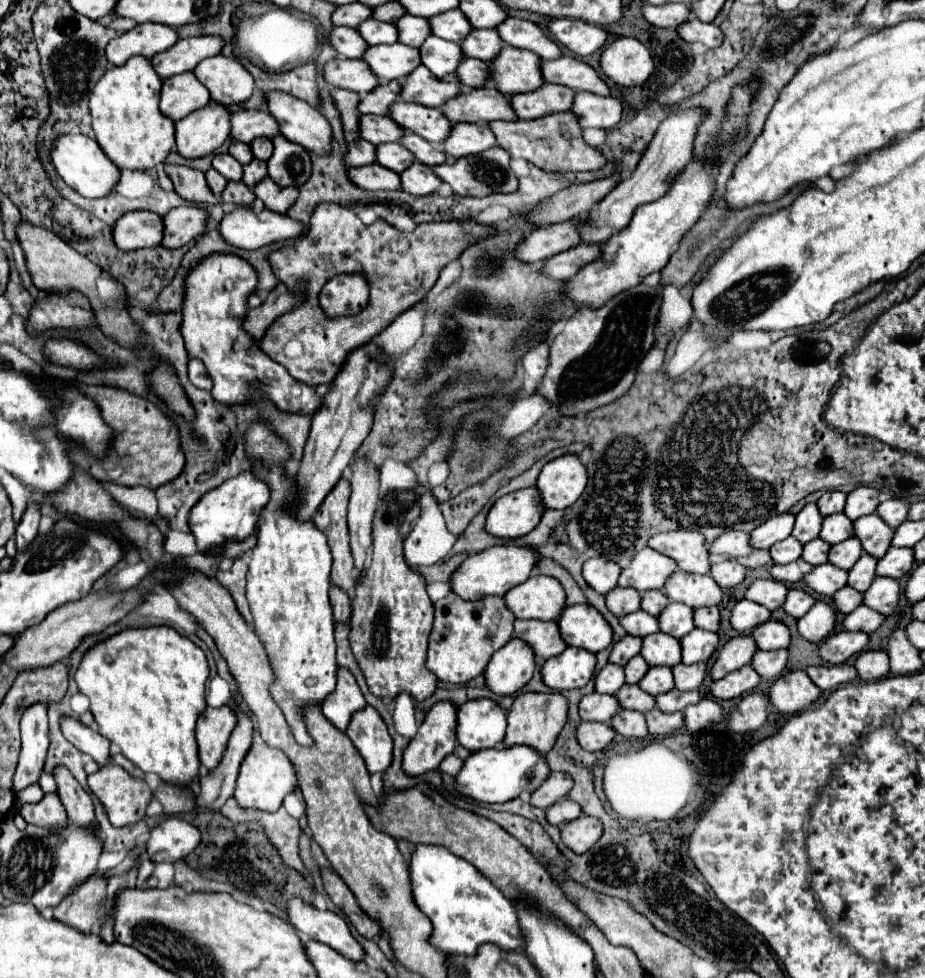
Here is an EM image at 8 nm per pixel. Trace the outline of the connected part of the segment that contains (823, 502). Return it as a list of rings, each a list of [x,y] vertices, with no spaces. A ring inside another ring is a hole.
[[[834,490],[834,492],[824,492],[820,496],[820,500],[816,502],[818,510],[822,516],[830,516],[830,514],[836,514],[836,512],[844,512],[844,504],[846,504],[846,494],[840,492],[840,490]]]

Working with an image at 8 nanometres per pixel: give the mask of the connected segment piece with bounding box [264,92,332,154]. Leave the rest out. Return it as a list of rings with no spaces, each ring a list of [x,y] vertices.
[[[286,92],[264,94],[268,112],[278,122],[280,134],[296,144],[302,144],[310,152],[326,152],[330,148],[332,130],[320,110],[296,100]]]

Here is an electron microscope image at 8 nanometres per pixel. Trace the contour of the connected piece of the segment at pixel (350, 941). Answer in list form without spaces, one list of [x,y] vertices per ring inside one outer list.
[[[290,898],[286,902],[288,922],[296,926],[296,930],[316,942],[328,944],[342,956],[348,956],[354,962],[360,962],[364,956],[362,946],[352,938],[348,924],[334,912],[320,912],[306,904],[300,898]]]

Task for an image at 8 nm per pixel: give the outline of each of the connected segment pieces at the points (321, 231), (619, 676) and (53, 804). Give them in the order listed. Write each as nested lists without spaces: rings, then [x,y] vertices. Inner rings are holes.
[[[338,204],[316,206],[308,230],[296,238],[292,246],[282,246],[268,256],[276,278],[290,290],[306,294],[306,298],[298,308],[282,314],[268,328],[258,342],[258,348],[274,362],[282,364],[290,376],[300,382],[308,386],[330,384],[352,348],[372,340],[400,312],[424,300],[436,284],[442,268],[456,260],[476,238],[492,232],[478,222],[474,222],[472,232],[464,232],[464,224],[466,222],[458,220],[418,224],[414,232],[406,234],[384,220],[364,224],[350,208]],[[352,272],[364,272],[370,284],[370,302],[358,316],[338,316],[330,320],[318,304],[318,294],[330,278]]]
[[[606,664],[594,678],[594,690],[598,694],[614,694],[624,684],[624,672],[616,664]]]
[[[46,794],[38,804],[24,804],[20,814],[28,824],[48,828],[50,832],[62,832],[68,826],[64,806],[56,794]]]

